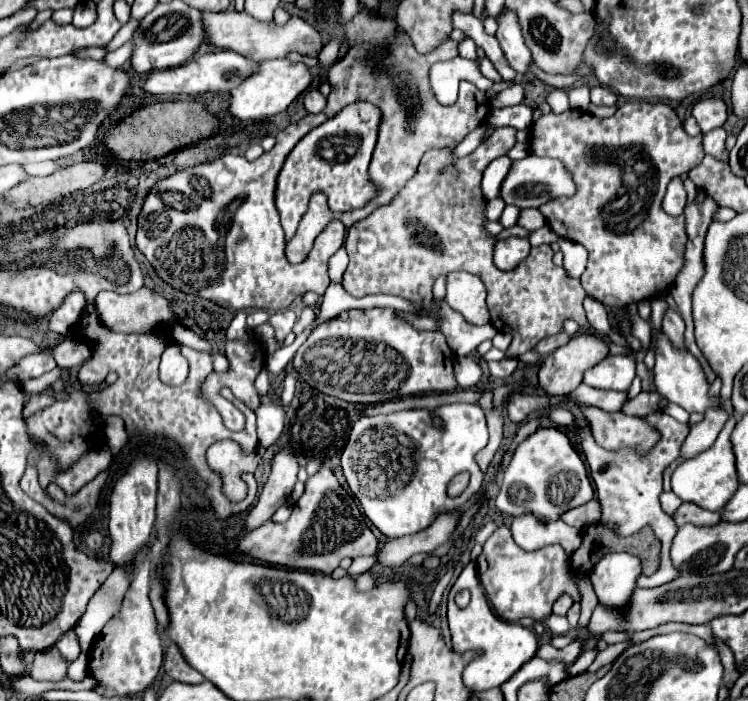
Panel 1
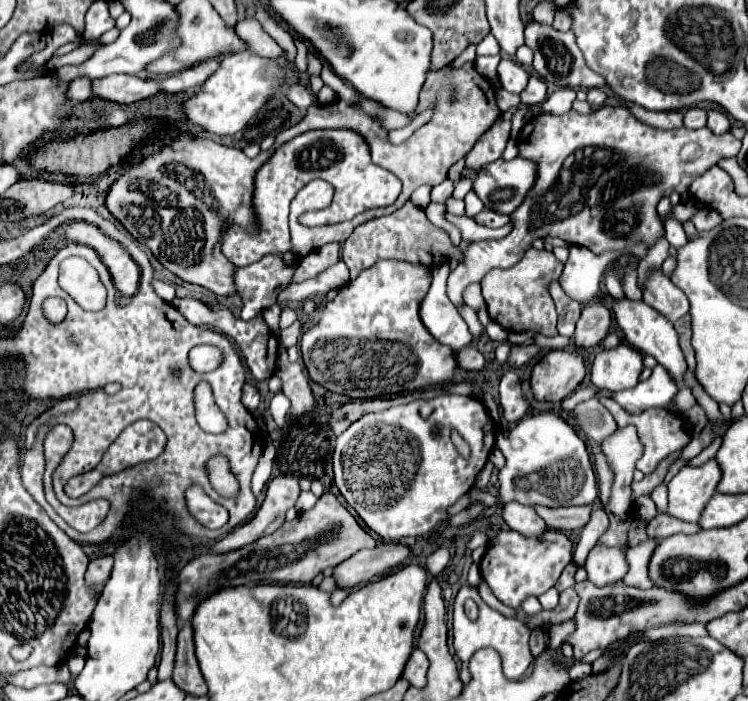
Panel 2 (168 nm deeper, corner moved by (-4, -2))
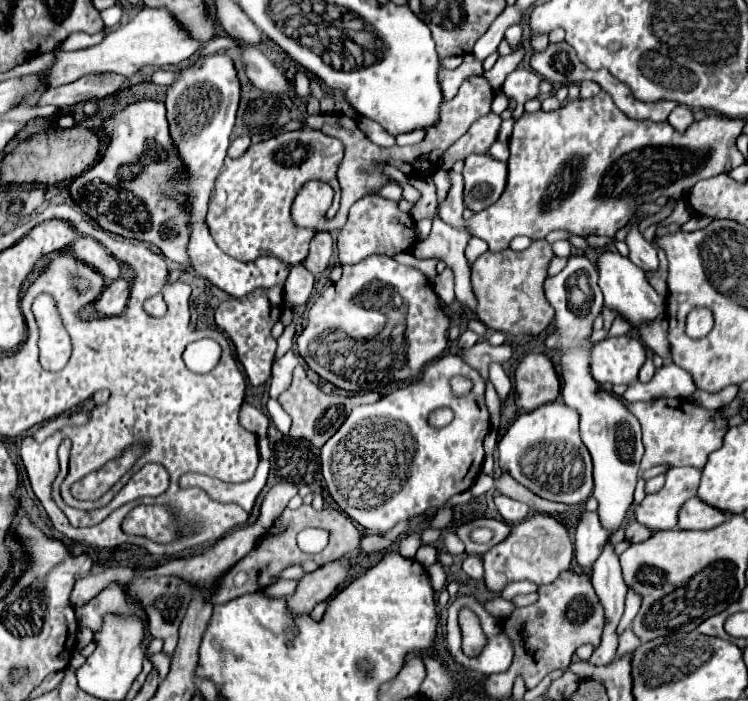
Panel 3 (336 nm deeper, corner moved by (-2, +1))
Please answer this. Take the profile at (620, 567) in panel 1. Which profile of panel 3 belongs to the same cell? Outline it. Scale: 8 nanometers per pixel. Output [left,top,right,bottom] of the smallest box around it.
[574,512,608,572]

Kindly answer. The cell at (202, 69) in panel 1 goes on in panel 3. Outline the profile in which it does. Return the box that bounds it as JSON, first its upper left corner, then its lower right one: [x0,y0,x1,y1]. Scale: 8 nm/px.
[40,74,124,108]

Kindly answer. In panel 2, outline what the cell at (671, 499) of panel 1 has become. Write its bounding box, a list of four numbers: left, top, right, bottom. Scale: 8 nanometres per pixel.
[650,483,668,511]

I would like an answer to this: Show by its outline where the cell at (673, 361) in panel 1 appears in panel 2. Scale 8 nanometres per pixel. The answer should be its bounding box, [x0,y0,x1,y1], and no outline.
[612,297,686,385]

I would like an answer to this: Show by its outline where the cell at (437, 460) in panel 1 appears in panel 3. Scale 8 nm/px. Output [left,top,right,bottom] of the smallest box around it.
[322,354,490,534]

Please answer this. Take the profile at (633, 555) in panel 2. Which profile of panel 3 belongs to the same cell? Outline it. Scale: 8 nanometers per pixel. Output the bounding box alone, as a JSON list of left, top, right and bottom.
[618,588,642,636]

